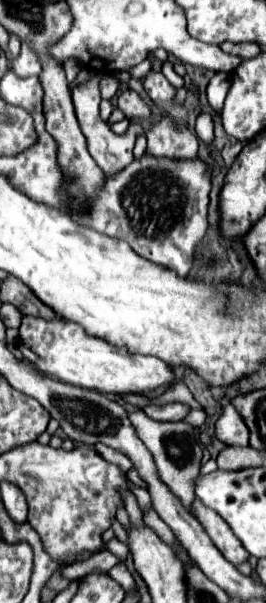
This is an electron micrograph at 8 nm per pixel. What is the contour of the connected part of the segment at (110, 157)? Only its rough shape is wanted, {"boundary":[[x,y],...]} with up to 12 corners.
{"boundary":[[100,76],[76,86],[72,100],[90,156],[106,176],[132,164],[132,132],[114,134],[98,116]]}

